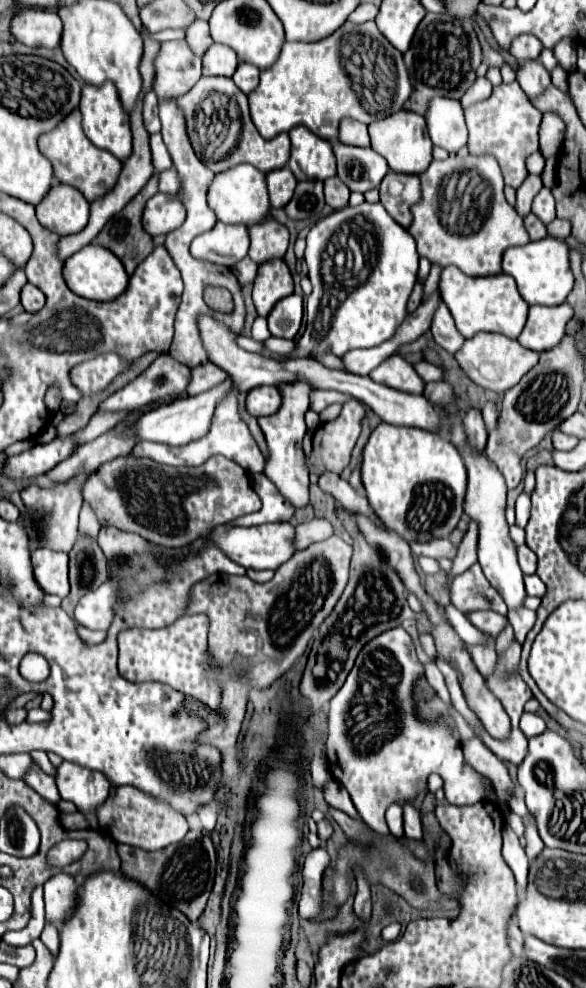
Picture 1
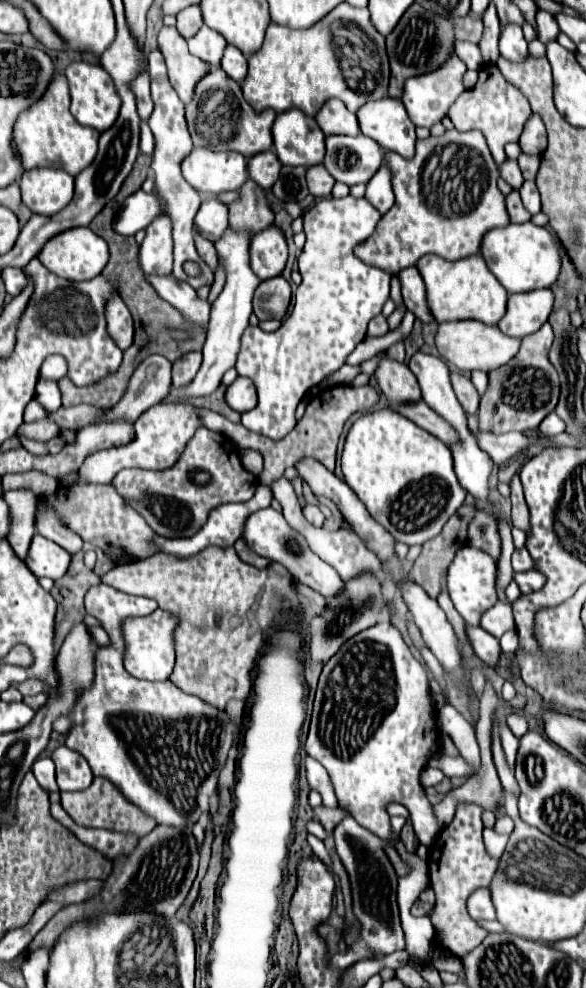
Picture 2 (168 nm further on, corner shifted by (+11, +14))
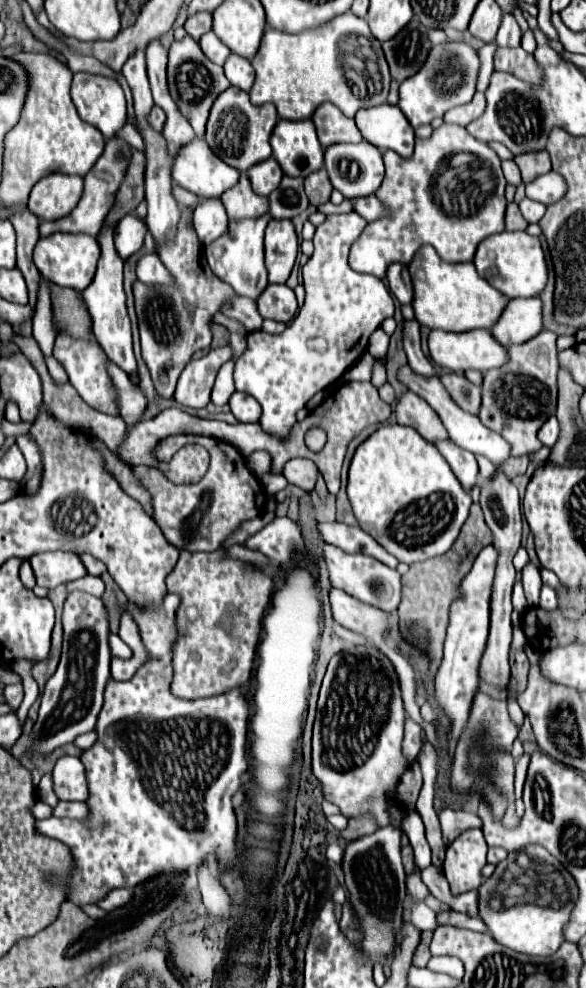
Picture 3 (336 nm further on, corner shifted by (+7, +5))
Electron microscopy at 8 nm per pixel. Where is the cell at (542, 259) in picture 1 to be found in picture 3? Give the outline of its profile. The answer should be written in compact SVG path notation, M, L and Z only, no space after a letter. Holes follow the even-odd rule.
M503 231L483 239L477 247L473 263L477 273L509 299L535 297L547 283L547 263L541 243L537 237L531 237L525 231Z

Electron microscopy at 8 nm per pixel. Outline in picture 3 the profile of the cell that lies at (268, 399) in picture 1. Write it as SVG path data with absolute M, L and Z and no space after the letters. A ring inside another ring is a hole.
M235 391L229 399L229 407L235 419L241 423L257 423L261 417L261 405L249 393Z

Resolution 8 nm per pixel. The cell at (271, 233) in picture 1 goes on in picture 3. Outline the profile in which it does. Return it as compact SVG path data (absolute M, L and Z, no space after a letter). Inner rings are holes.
M241 173L237 185L233 185L233 189L227 189L221 195L221 201L227 209L229 219L253 219L269 211L267 197L261 197L251 189L247 173Z

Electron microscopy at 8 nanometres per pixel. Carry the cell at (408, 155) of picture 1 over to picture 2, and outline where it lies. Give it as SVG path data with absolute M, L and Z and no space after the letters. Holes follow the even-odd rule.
M385 96L371 100L357 110L361 132L373 138L383 150L397 152L403 158L415 156L415 126L409 120L401 100Z

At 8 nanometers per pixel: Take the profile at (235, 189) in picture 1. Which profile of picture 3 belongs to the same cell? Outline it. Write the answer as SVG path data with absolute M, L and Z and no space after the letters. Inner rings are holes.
M195 137L177 153L173 161L171 179L179 187L197 197L221 197L223 191L239 181L239 171L225 165L207 145L205 139Z

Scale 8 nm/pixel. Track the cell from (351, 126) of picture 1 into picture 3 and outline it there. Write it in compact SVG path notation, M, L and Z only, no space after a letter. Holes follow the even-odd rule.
M321 103L313 113L311 121L315 123L317 137L323 147L333 143L359 143L363 141L353 119L345 117L333 103Z

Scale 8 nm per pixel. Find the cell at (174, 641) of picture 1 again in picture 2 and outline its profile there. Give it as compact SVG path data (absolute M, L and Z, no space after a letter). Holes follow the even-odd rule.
M157 608L149 616L137 616L137 618L125 618L121 624L123 640L125 640L125 656L123 664L125 670L135 678L145 680L167 680L167 676L173 672L175 666L175 628L179 620L175 614Z

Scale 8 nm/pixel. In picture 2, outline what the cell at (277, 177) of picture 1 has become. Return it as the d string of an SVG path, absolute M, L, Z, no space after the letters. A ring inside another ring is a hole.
M267 150L267 152L261 152L253 158L249 158L249 176L251 180L255 180L263 190L269 190L277 178L279 178L279 172L281 172L281 162L277 160L275 152Z

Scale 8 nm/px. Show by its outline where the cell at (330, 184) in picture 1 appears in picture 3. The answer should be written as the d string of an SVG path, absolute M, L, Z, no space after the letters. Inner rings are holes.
M319 169L317 173L305 177L305 193L307 193L311 205L317 207L317 205L329 201L331 191L333 191L333 187L331 187L331 181L329 181L325 169Z

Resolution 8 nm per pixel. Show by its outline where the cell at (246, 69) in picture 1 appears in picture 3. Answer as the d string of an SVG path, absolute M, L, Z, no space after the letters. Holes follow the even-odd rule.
M231 53L225 61L225 77L231 81L231 85L249 91L255 81L255 69L245 57Z

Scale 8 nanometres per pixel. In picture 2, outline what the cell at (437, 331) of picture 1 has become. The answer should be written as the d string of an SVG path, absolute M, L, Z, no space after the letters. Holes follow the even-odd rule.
M415 266L405 268L399 272L399 280L401 280L401 292L403 292L403 302L407 310L411 310L415 318L419 318L423 324L435 322L427 304L427 292L419 270Z

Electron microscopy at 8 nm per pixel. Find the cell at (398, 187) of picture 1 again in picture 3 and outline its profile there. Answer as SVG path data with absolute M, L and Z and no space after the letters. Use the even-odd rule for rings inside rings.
M375 195L353 199L353 211L359 213L367 221L375 221L385 215L385 207L381 205L381 201Z

